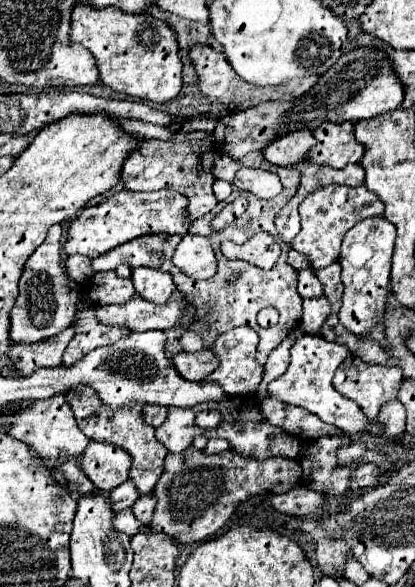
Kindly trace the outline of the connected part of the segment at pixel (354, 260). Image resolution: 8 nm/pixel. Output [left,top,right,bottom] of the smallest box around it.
[338,216,396,348]

